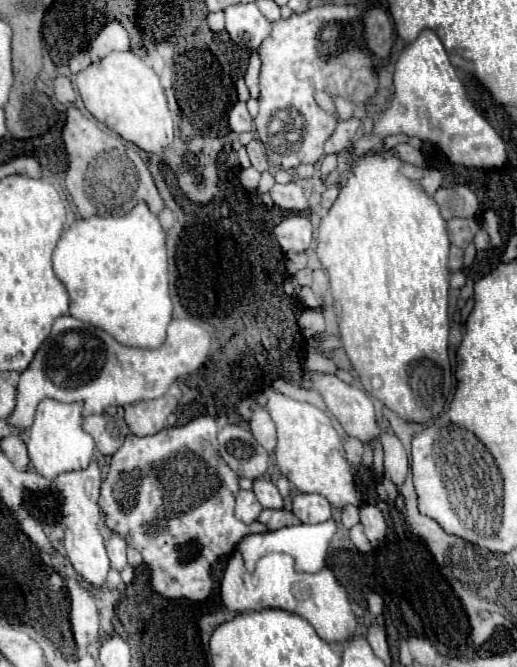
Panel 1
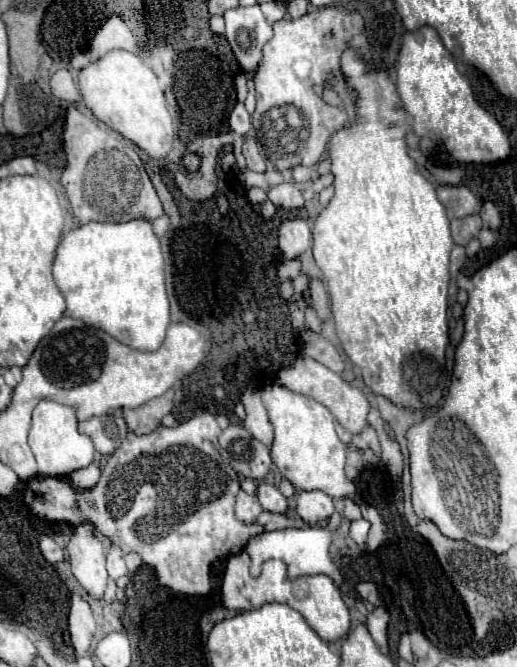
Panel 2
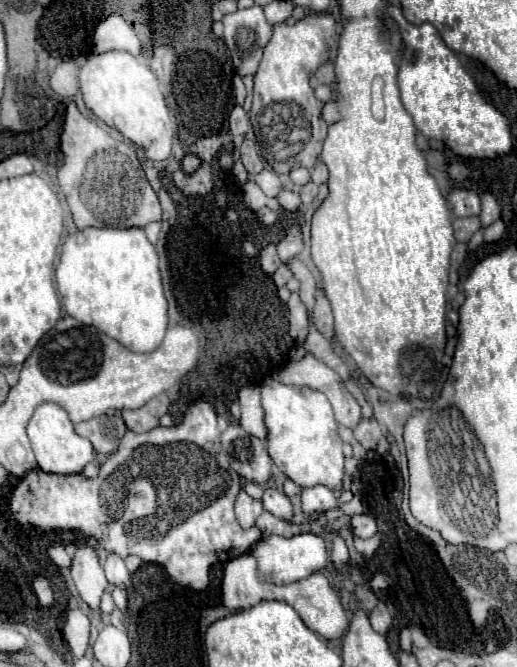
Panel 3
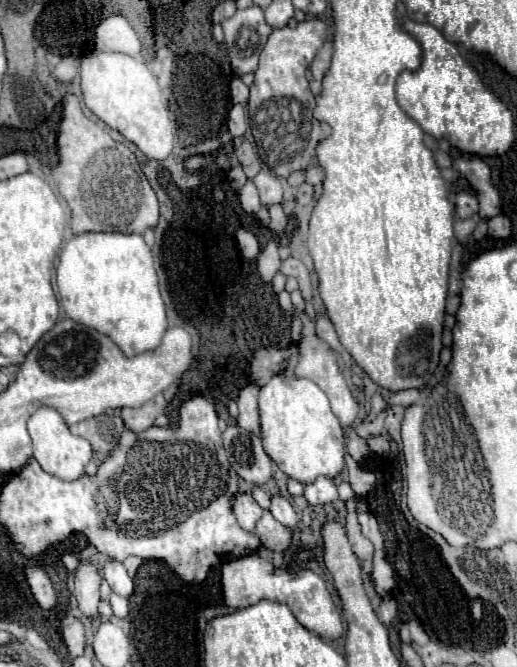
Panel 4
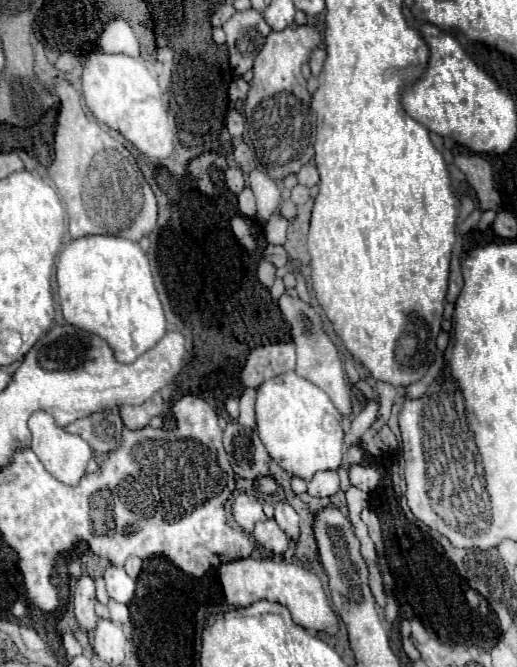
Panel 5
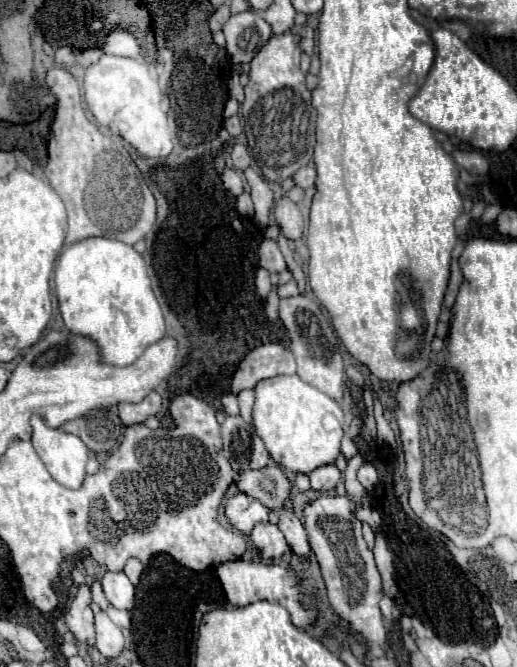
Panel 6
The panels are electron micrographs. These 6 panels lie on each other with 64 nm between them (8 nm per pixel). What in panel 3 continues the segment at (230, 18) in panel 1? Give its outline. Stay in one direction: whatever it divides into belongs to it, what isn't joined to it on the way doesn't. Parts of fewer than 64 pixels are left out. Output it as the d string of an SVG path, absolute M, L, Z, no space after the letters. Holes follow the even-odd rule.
M260 6L236 10L222 18L224 24L224 42L230 50L232 64L240 76L254 74L262 50L272 36L272 26L266 22Z

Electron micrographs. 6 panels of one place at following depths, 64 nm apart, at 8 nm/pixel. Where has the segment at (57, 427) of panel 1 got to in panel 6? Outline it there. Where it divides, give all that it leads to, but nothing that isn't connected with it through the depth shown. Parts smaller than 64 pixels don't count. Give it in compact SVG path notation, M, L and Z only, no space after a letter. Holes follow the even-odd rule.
M34 416L30 420L30 424L34 428L34 432L32 432L34 450L40 456L40 460L44 462L44 466L48 468L48 472L52 474L52 478L56 482L60 482L62 486L66 486L66 488L72 488L72 490L80 488L80 484L84 482L84 476L86 476L86 462L88 462L88 448L86 448L86 444L74 434L66 434L66 432L48 428L44 424L44 420L38 418L38 416Z

